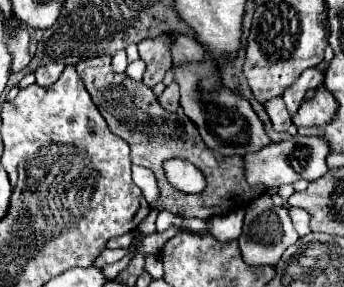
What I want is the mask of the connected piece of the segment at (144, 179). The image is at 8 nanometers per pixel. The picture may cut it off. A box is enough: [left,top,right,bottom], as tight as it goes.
[132,166,158,204]

